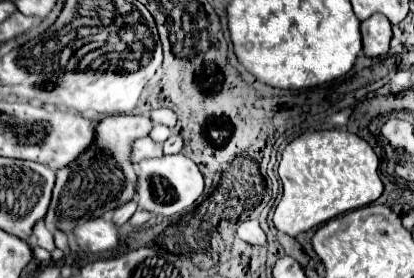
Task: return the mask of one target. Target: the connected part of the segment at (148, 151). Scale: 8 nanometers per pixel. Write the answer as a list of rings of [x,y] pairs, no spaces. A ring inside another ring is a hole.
[[[149,137],[137,139],[137,141],[131,145],[131,163],[139,163],[141,159],[147,159],[147,157],[159,157],[159,155],[161,155],[159,145],[155,145]]]

